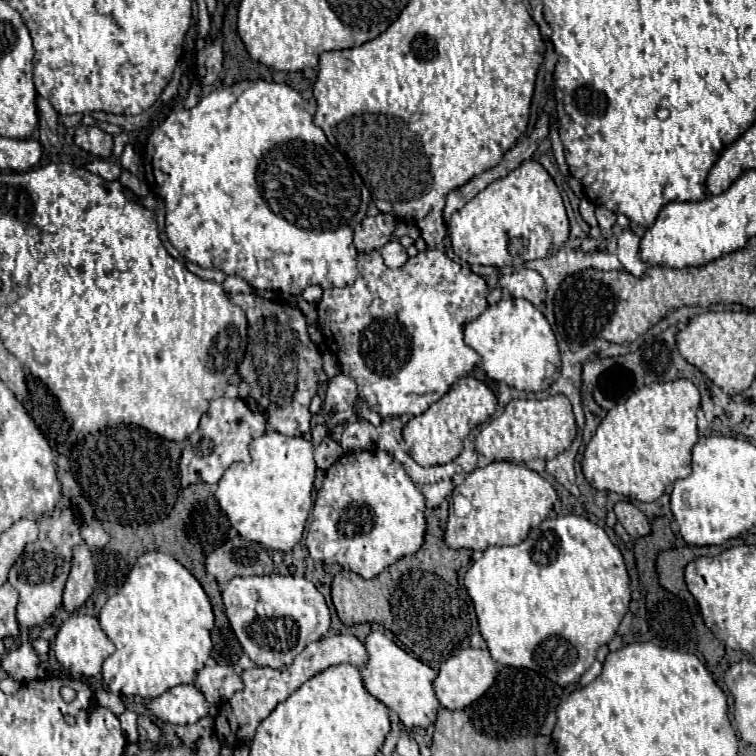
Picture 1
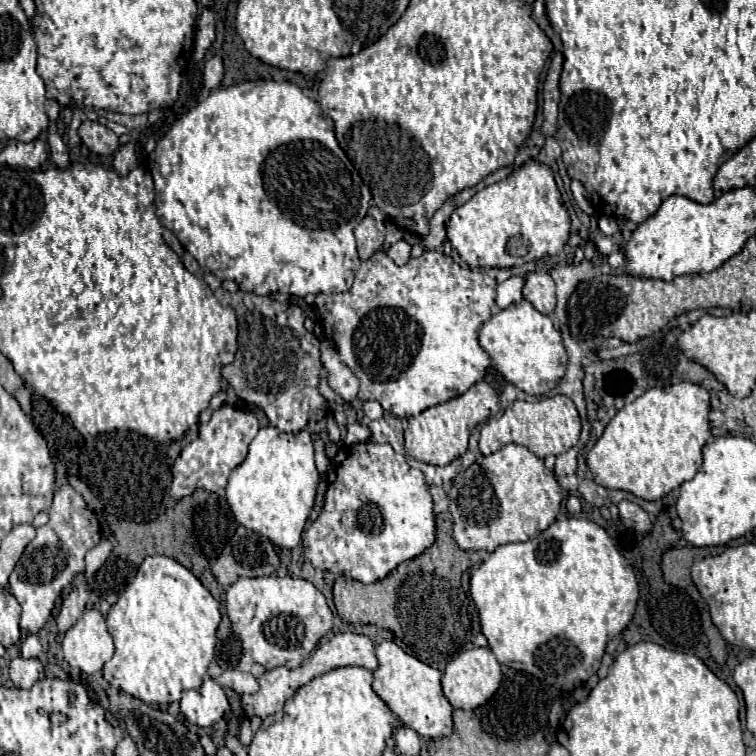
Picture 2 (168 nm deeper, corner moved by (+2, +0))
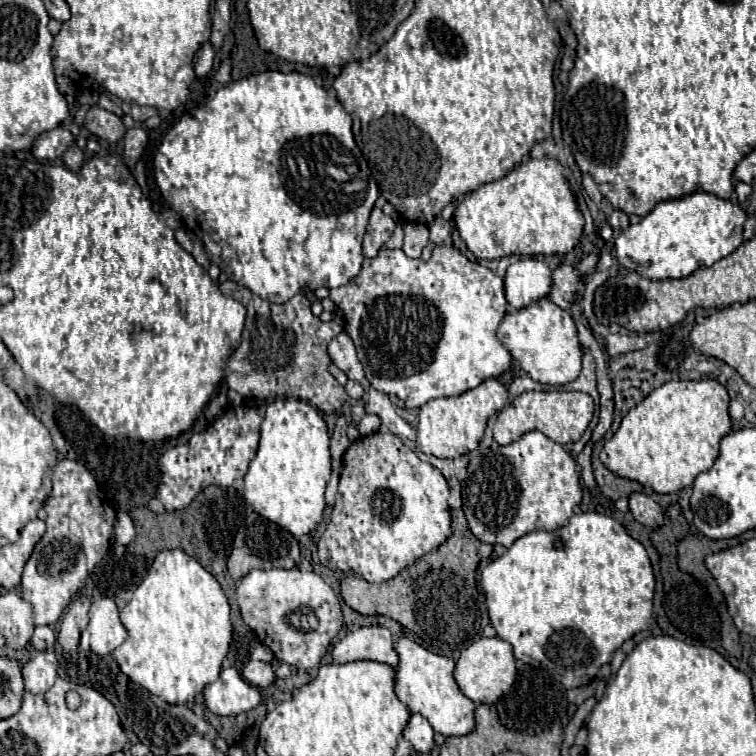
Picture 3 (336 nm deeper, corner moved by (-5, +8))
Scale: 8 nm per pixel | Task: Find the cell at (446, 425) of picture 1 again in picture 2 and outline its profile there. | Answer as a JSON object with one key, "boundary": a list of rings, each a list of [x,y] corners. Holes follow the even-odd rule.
{"boundary":[[[480,380],[466,394],[456,396],[444,404],[424,410],[418,416],[408,418],[408,430],[404,432],[406,450],[410,456],[414,456],[420,462],[434,464],[434,466],[446,466],[466,452],[472,428],[476,428],[490,416],[496,416],[498,410],[500,406],[498,406],[496,390],[488,382]]]}

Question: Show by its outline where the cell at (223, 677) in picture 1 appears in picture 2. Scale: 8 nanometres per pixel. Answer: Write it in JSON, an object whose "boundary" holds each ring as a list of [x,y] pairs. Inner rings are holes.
{"boundary":[[[226,670],[222,672],[216,682],[220,682],[224,688],[234,690],[236,694],[254,694],[258,692],[258,680],[250,672],[240,672],[240,670]]]}

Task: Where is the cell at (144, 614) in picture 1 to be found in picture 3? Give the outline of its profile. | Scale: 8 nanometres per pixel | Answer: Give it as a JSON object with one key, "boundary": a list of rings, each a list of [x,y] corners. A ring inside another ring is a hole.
{"boundary":[[[161,550],[143,582],[135,588],[133,598],[121,610],[121,622],[129,632],[129,638],[113,652],[123,674],[135,684],[143,686],[151,694],[163,698],[169,704],[191,702],[207,684],[219,678],[221,662],[229,652],[231,620],[229,602],[219,582],[189,554],[183,550]]]}

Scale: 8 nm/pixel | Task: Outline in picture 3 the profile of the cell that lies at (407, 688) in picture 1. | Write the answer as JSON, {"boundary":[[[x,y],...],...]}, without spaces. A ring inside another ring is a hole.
{"boundary":[[[399,638],[397,644],[395,644],[395,652],[399,656],[399,664],[395,668],[395,694],[397,698],[415,714],[423,714],[429,722],[431,722],[431,728],[443,736],[463,736],[463,734],[469,734],[473,728],[475,728],[475,718],[473,718],[473,708],[475,704],[461,694],[461,690],[457,688],[457,682],[453,678],[453,668],[455,668],[455,662],[447,656],[439,656],[439,654],[433,654],[429,650],[425,650],[423,646],[419,646],[417,642],[409,640],[409,638]]]}

